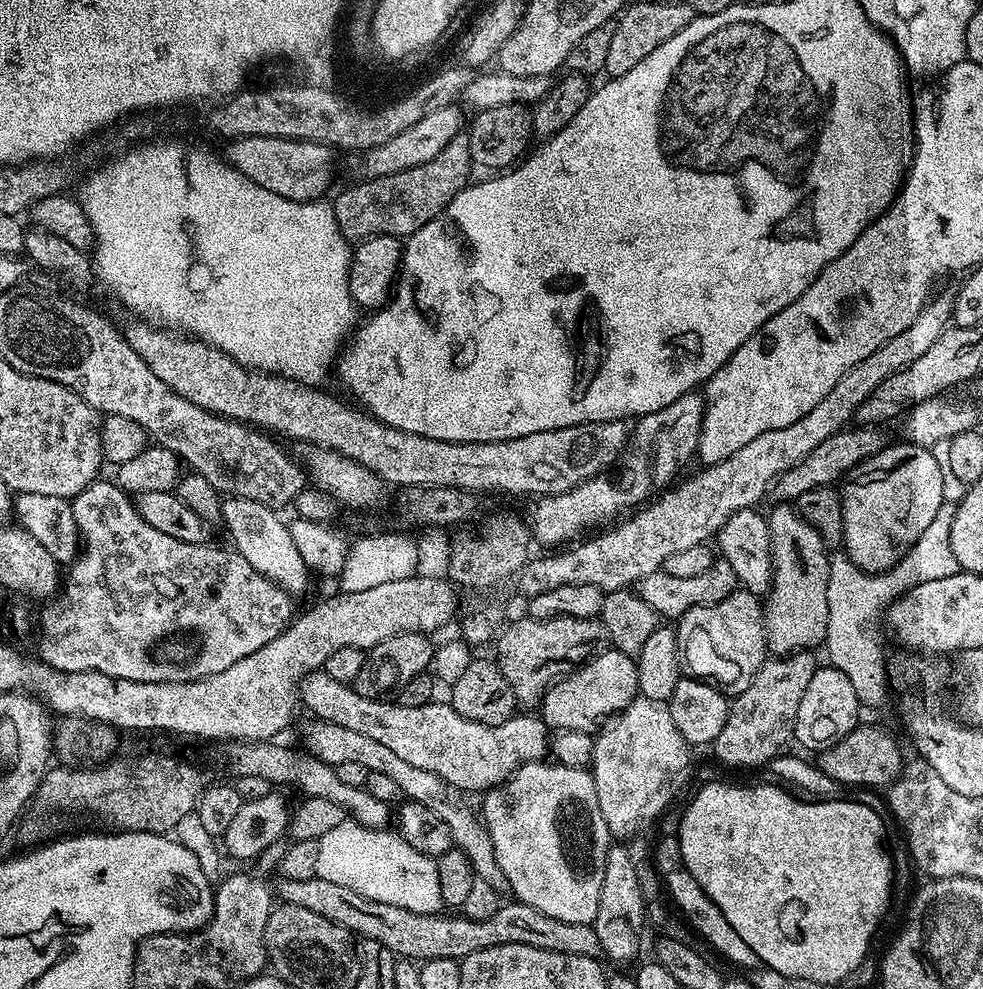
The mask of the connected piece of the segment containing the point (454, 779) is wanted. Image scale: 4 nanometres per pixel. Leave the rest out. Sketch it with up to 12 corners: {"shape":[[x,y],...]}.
{"shape":[[322,670],[311,715],[483,794],[550,752],[539,715],[470,722],[451,703],[367,700]]}

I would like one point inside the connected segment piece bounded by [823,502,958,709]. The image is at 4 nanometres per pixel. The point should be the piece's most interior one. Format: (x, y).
(855, 599)

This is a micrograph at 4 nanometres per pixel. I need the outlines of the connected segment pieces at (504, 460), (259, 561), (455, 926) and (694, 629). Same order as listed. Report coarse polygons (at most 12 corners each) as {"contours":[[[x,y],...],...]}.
{"contours":[[[147,322],[126,342],[194,406],[334,450],[400,490],[557,496],[622,420],[481,444],[386,426]],[[225,497],[233,549],[298,596],[310,569],[275,509]],[[318,875],[274,892],[413,962],[507,944],[601,955],[592,924],[529,904],[426,916]],[[734,591],[686,610],[683,667],[750,686],[769,655],[761,597]]]}

